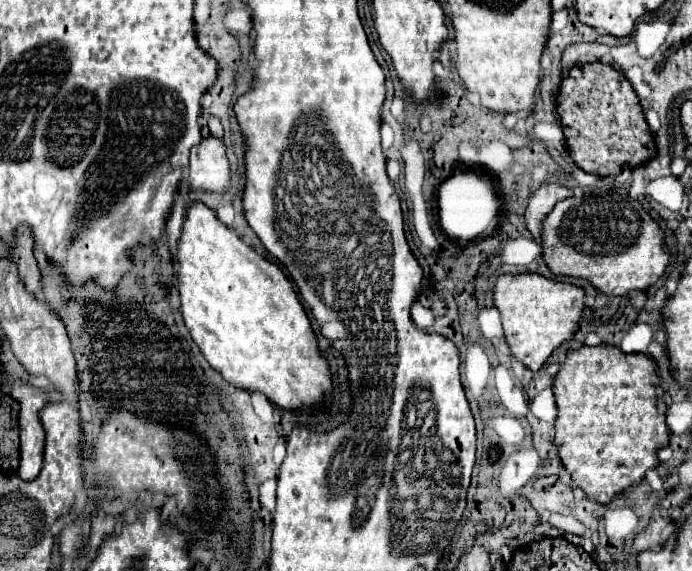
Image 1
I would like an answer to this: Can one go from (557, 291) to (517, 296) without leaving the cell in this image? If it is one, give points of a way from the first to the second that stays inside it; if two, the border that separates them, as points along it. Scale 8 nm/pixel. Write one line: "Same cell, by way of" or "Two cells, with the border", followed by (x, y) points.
Same cell, by way of (540, 295)

